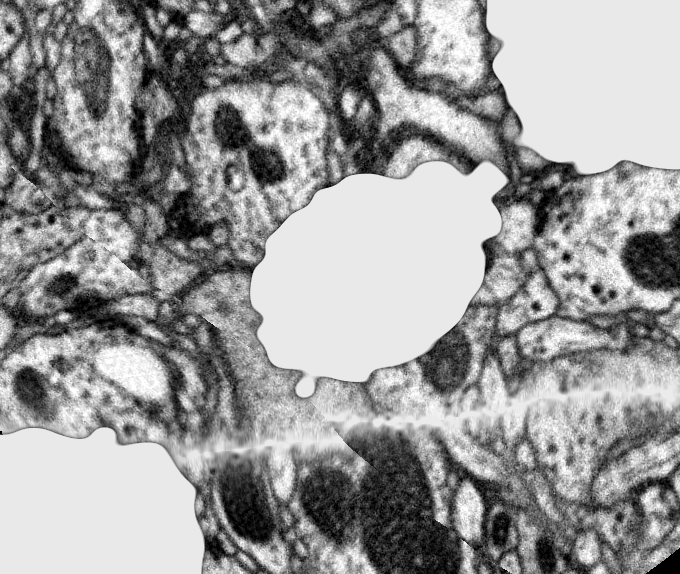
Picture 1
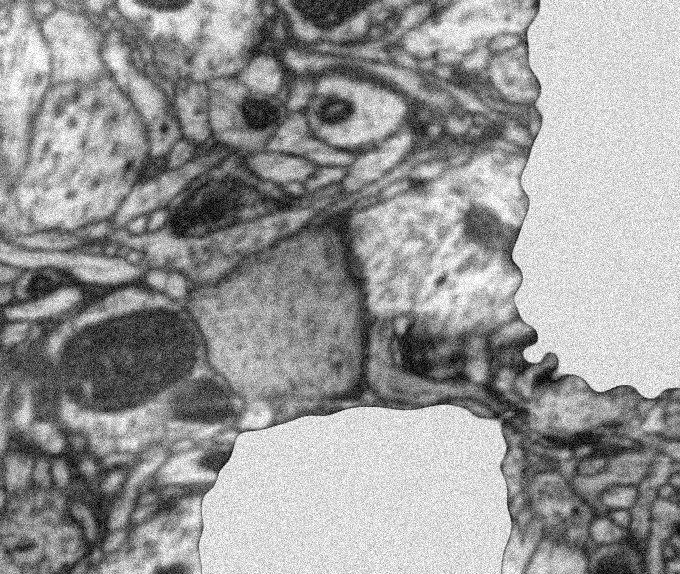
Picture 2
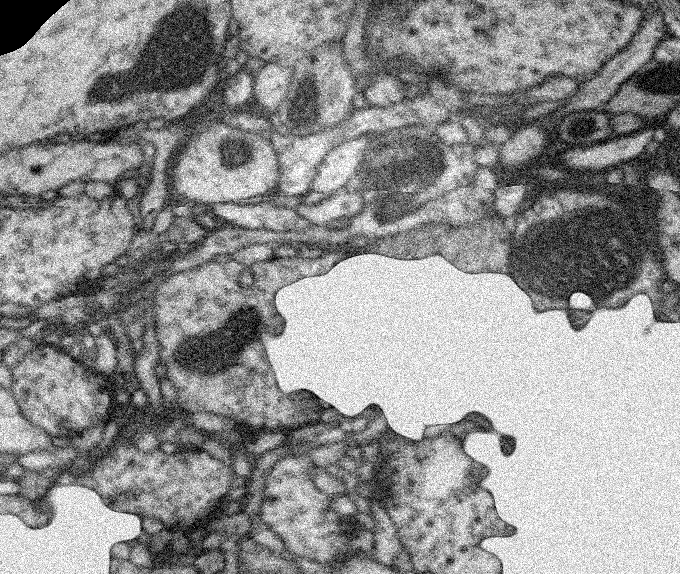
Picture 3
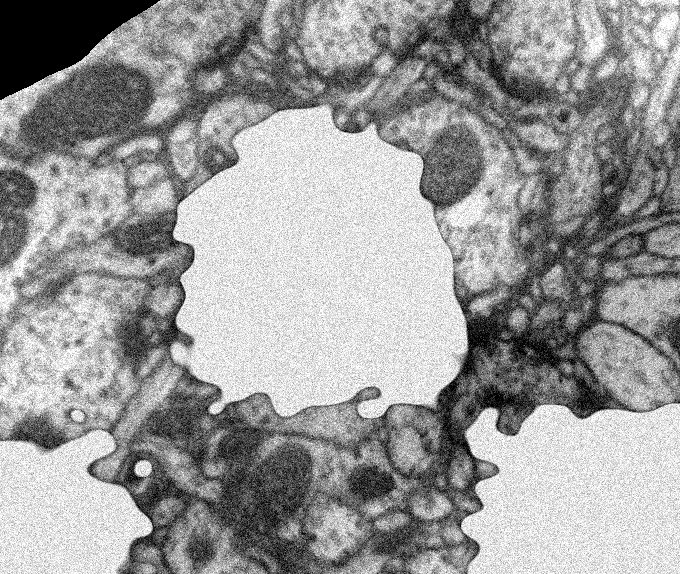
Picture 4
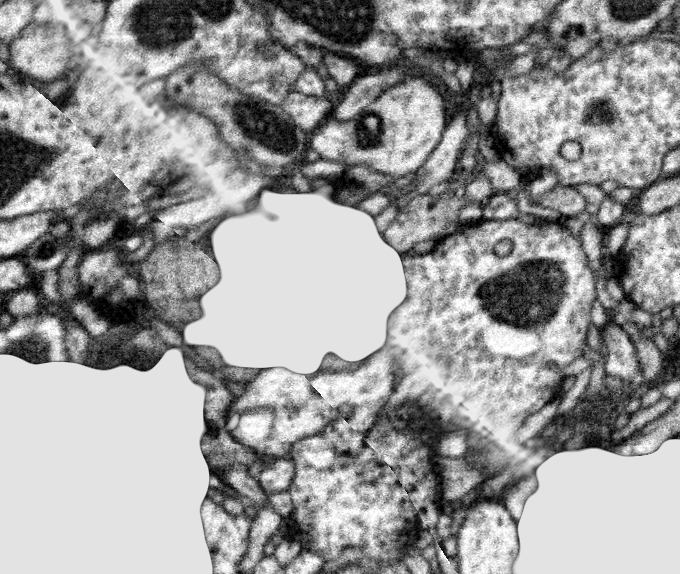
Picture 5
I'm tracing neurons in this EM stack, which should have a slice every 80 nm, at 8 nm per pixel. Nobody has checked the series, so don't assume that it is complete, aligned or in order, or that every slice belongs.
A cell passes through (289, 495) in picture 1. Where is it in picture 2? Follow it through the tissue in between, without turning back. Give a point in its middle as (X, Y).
(255, 417)

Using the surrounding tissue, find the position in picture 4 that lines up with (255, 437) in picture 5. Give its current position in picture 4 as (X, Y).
(419, 463)

